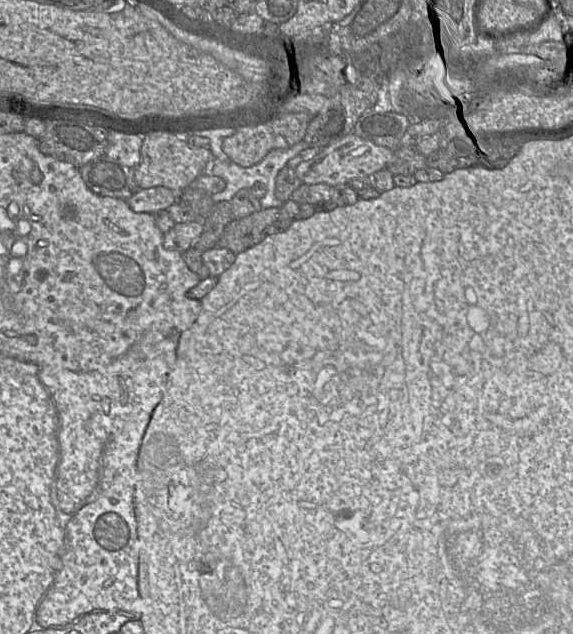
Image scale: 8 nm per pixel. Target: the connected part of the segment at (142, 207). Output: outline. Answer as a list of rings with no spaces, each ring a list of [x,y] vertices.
[[[156,186],[139,189],[127,203],[134,212],[153,214],[159,210],[167,210],[176,201],[176,192],[163,186]]]

